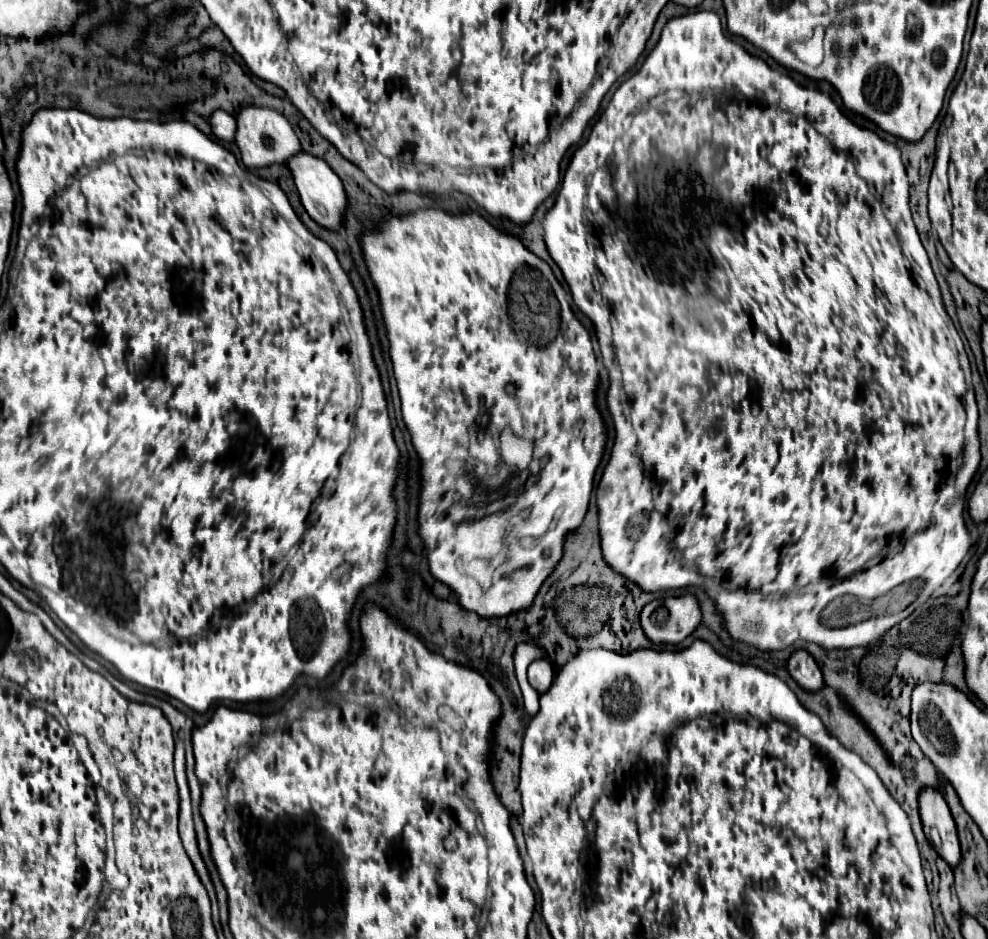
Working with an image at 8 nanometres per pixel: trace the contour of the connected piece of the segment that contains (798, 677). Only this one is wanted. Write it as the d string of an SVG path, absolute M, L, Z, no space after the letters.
M796 651L790 659L788 659L788 671L792 675L792 679L804 689L804 691L820 691L824 687L824 677L820 667L816 665L814 657L806 651Z

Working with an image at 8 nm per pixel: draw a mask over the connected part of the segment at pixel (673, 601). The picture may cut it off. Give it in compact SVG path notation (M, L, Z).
M692 595L654 599L642 609L640 623L652 643L680 643L698 627L700 607Z

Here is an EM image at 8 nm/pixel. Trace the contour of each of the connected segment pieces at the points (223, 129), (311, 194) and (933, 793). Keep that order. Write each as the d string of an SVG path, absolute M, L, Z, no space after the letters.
M214 111L210 115L210 125L212 131L218 139L224 141L234 141L234 133L236 133L236 117L228 111Z
M298 153L296 157L292 157L288 161L288 167L294 175L296 189L300 193L302 205L308 211L308 215L326 229L340 229L340 225L344 223L344 205L348 205L348 201L346 201L344 185L340 181L340 177L336 177L336 173L330 169L330 165L326 161L322 161L320 157L312 157L308 153Z
M924 789L920 793L920 817L924 823L924 833L932 841L938 855L954 867L960 863L960 841L952 813L936 789Z

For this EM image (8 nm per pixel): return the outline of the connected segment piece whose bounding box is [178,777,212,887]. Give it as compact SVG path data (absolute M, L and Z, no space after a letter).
M186 777L180 779L178 789L180 789L180 837L182 837L188 857L194 861L194 867L196 867L200 879L210 887L212 879L210 879L210 873L208 873L208 869L200 857L200 851L198 851L198 841L196 841L196 831L194 831L194 821L192 821L192 803L186 797L186 793L190 793Z

